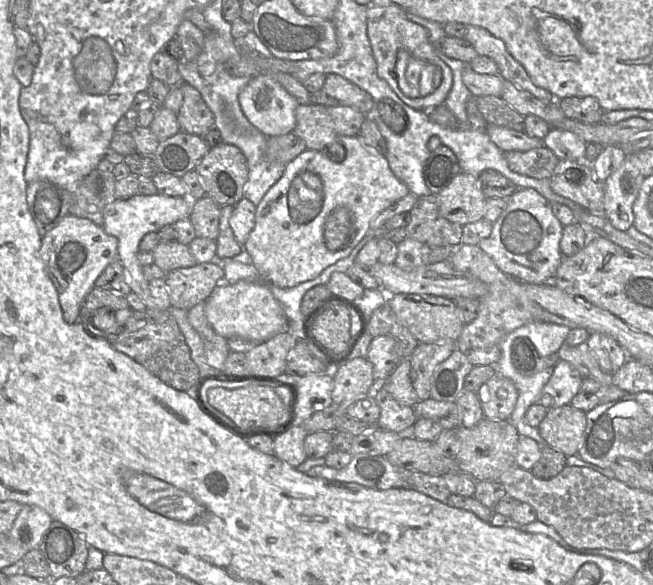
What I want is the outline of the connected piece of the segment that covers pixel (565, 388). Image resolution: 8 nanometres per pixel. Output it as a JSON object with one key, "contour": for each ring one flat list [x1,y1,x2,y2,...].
{"contour":[[559,360,548,382,543,387,539,403,547,409,570,404,581,391,583,377,567,361]]}

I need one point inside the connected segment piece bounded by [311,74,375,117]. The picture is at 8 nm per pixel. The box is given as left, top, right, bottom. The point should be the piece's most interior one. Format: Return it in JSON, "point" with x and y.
{"point":[337,91]}

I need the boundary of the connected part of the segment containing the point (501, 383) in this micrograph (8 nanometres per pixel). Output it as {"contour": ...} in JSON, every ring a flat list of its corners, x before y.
{"contour":[[495,376,476,391,484,418,508,420,518,399,518,390,512,380]]}

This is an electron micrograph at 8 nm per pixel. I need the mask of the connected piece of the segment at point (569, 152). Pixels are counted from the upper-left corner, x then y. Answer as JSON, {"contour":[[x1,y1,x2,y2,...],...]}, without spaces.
{"contour":[[551,128,543,143,559,160,583,160,587,146,575,133,559,128]]}

